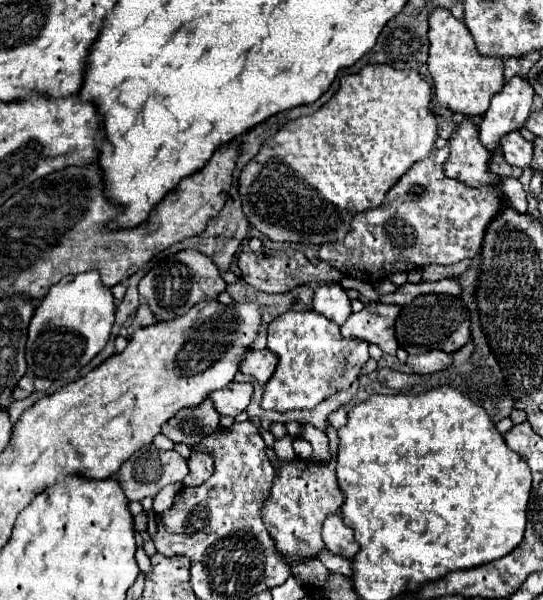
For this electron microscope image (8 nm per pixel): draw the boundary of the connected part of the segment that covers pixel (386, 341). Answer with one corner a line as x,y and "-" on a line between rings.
366,304
358,314
350,314
342,324
344,338
358,338
368,344
376,344
384,354
396,354
398,342
394,336
394,316
400,306
390,304

